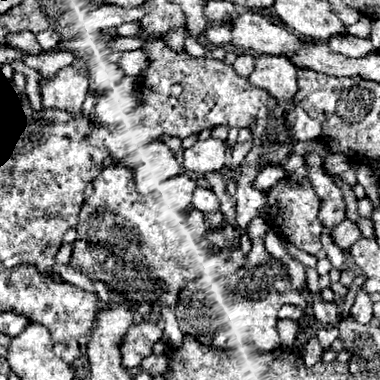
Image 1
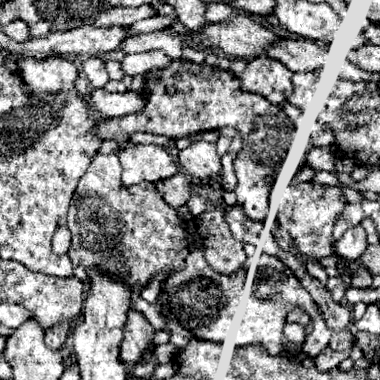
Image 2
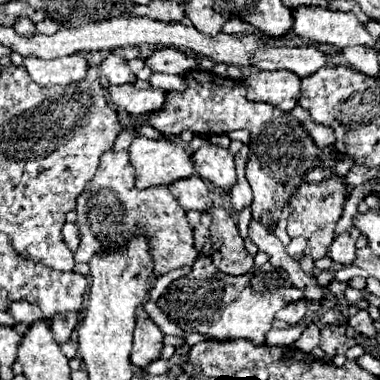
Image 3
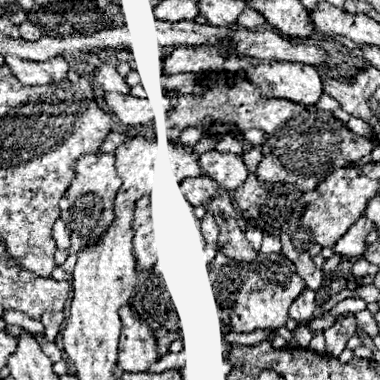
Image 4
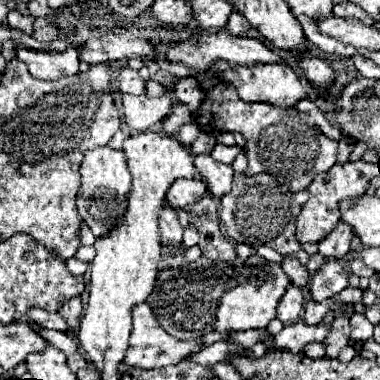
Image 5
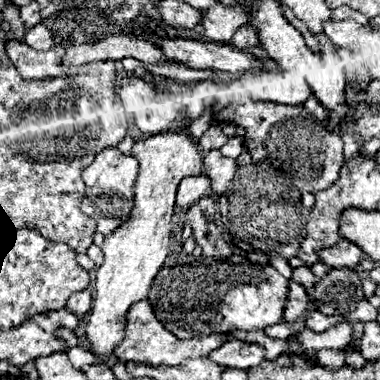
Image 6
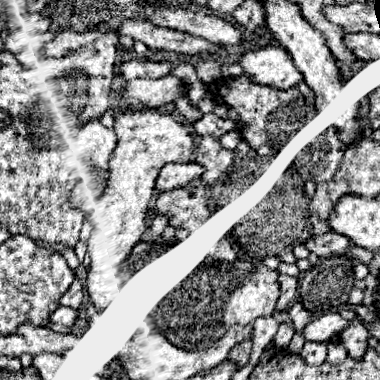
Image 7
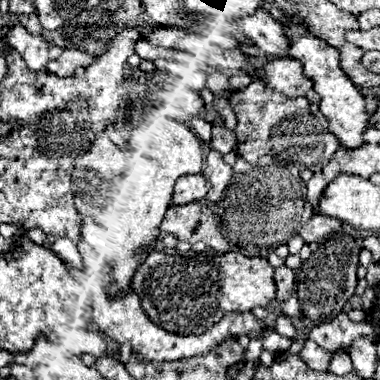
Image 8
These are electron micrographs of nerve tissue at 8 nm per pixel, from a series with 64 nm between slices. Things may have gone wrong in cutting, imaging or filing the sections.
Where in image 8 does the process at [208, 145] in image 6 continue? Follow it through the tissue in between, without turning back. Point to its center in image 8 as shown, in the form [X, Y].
[223, 140]

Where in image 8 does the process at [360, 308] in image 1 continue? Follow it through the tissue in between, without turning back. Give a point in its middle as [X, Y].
[363, 352]

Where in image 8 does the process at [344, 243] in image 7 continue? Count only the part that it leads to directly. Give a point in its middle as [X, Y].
[319, 229]

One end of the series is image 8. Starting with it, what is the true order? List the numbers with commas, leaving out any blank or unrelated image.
8, 7, 6, 5, 4, 3, 2, 1

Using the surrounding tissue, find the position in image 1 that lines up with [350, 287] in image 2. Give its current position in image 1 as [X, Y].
[340, 279]

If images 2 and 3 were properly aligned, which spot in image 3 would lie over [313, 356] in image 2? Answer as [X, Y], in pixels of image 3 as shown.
[303, 352]

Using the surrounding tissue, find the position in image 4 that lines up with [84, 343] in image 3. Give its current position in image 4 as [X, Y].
[68, 347]

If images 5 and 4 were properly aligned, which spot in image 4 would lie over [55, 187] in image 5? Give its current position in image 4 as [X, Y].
[39, 190]

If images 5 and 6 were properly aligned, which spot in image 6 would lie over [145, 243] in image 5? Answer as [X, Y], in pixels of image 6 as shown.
[152, 247]

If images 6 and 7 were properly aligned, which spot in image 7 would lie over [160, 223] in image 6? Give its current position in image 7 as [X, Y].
[137, 202]

